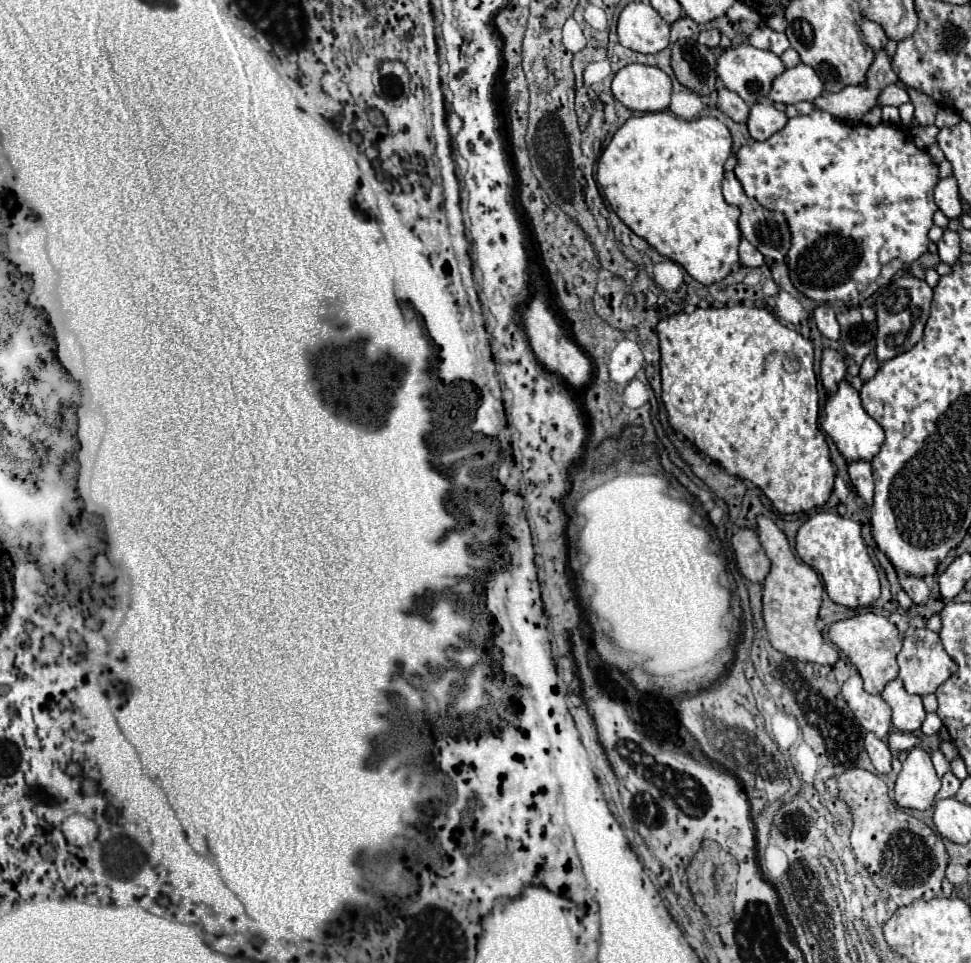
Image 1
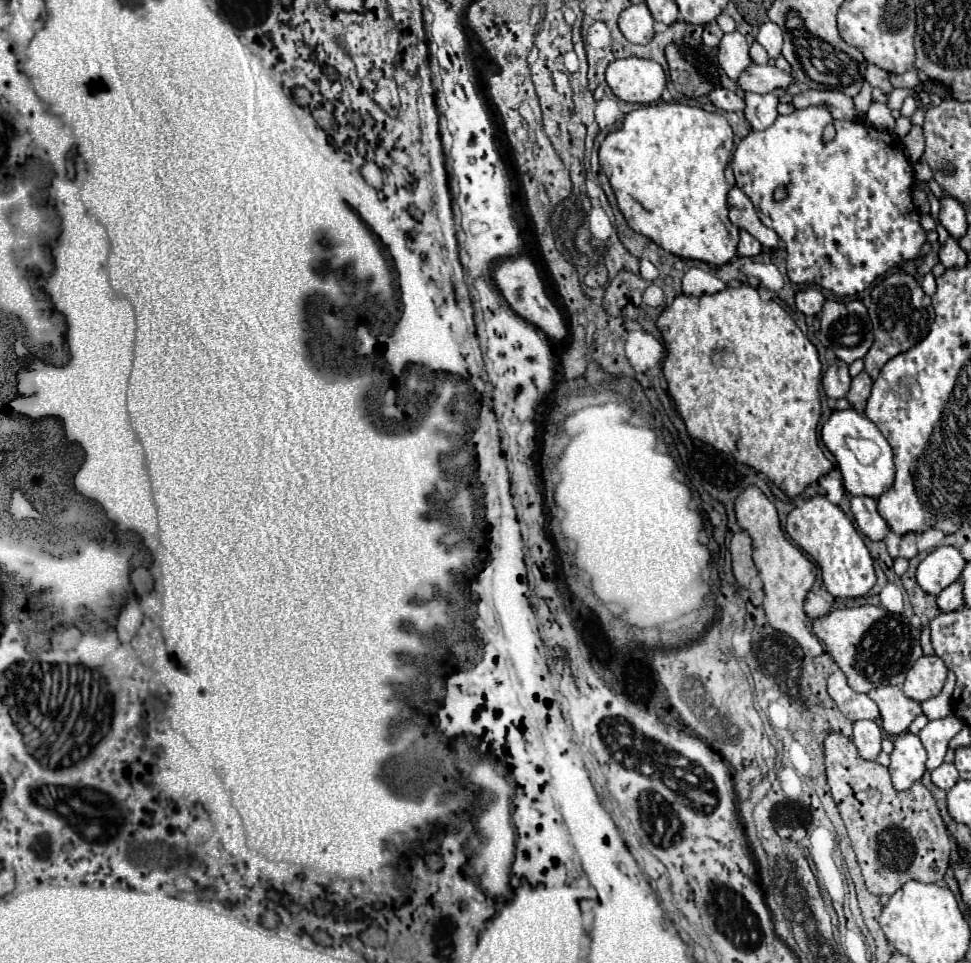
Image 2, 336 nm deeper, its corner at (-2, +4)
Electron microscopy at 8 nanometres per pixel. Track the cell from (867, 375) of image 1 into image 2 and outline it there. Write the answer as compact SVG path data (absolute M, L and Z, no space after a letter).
M862 371L858 377L852 379L852 387L848 393L848 403L852 409L856 409L858 413L864 413L866 409L866 399L870 397L870 389L872 389L872 379L866 375L866 371Z

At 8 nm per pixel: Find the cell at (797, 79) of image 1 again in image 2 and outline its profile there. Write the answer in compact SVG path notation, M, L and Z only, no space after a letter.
M756 63L746 67L738 77L740 89L752 93L770 93L778 87L788 87L792 81L794 81L792 75L780 71L774 65L756 65Z

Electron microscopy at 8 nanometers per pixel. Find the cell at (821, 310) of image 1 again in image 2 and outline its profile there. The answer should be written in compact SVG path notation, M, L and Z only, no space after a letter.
M802 289L796 293L794 297L796 307L804 313L804 315L820 315L822 311L822 303L824 303L824 295L818 289Z

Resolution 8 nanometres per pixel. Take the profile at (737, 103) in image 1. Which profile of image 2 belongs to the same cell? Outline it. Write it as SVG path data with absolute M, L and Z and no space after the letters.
M722 87L710 91L708 99L714 103L714 107L718 107L722 111L742 111L744 109L744 99L740 99L736 93L722 89Z

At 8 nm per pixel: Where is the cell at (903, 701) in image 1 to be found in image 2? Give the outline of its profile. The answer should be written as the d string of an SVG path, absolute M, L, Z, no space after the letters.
M896 685L876 687L868 693L868 697L878 705L882 717L882 729L888 735L900 735L908 731L910 723L922 713L920 703L908 699L904 691Z

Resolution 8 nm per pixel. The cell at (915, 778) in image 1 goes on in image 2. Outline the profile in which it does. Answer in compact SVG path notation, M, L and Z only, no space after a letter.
M902 733L894 739L894 751L890 753L888 765L892 785L898 791L908 789L914 781L918 781L926 771L926 749L918 735Z

